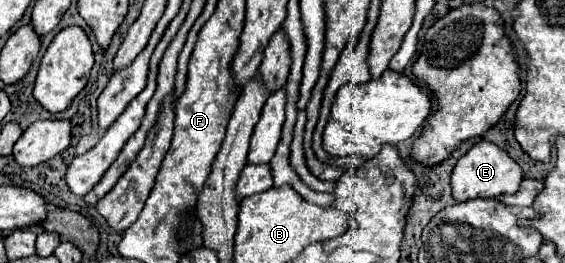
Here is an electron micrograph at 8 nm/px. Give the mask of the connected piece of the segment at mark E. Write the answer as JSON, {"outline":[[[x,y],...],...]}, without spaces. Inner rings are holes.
{"outline":[[[478,142],[472,146],[454,166],[452,170],[452,196],[456,202],[472,200],[472,198],[500,198],[504,194],[514,194],[524,180],[520,166],[496,144],[492,142]]]}

